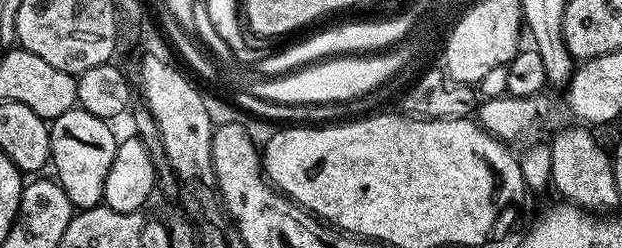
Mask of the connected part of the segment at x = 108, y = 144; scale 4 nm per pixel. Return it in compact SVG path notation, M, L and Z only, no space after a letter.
M74 108L66 111L62 115L51 118L50 121L50 158L51 168L56 168L54 172L55 180L66 191L70 203L77 209L92 209L101 204L104 200L104 188L106 187L106 175L110 175L110 163L114 163L118 136L112 130L113 126L104 121L98 115L90 115L90 111L82 108Z

